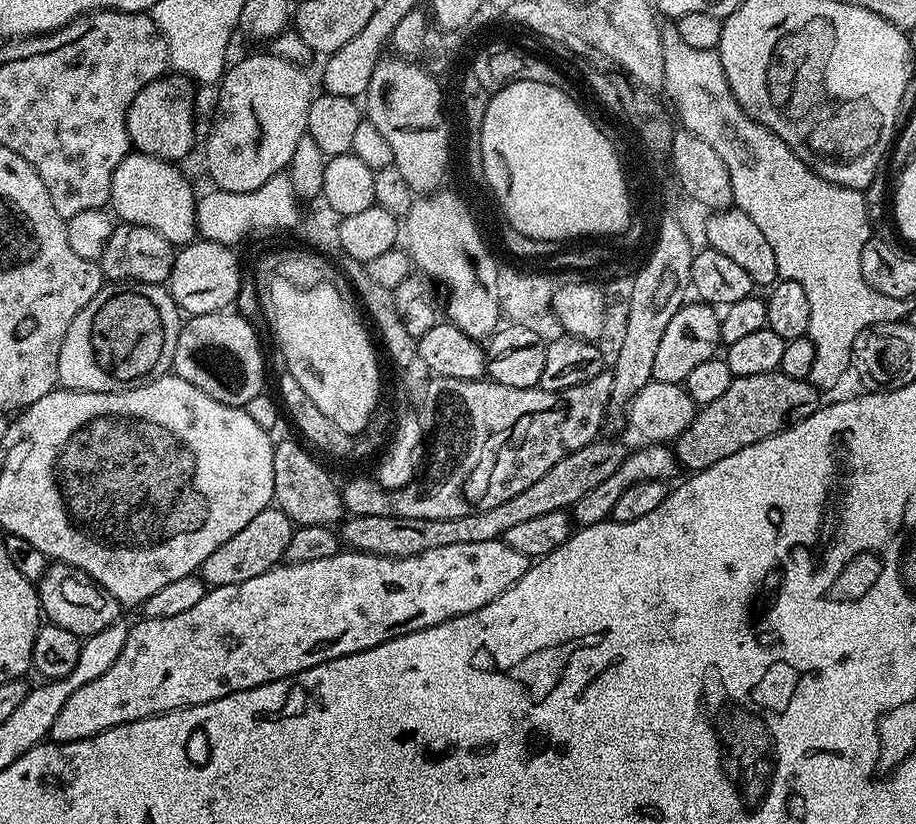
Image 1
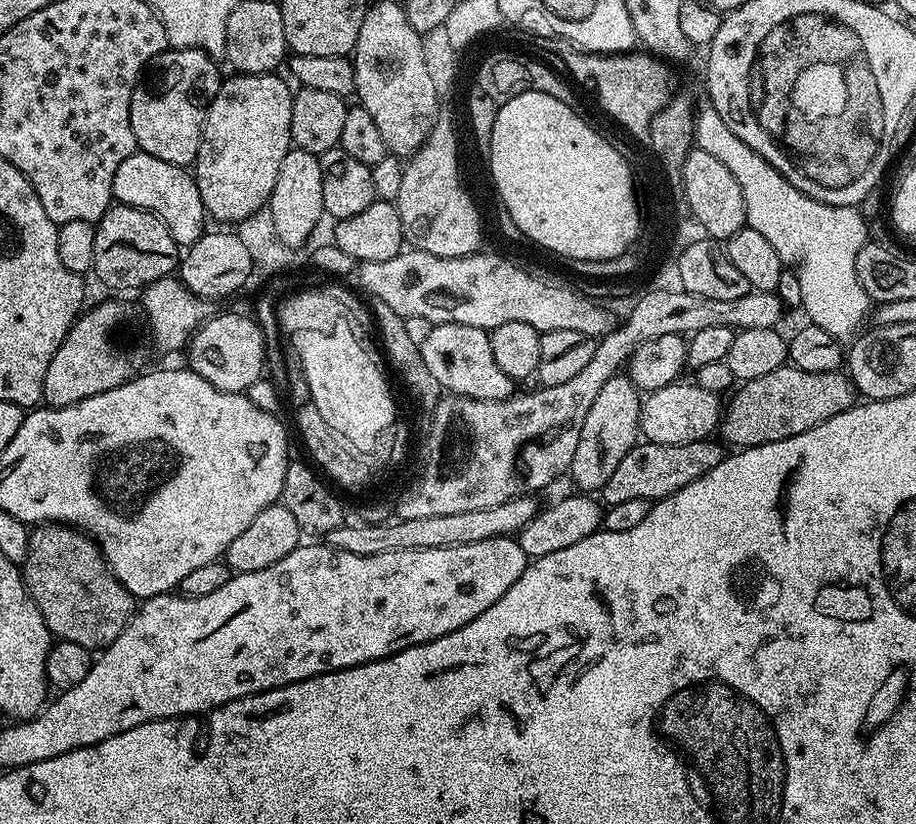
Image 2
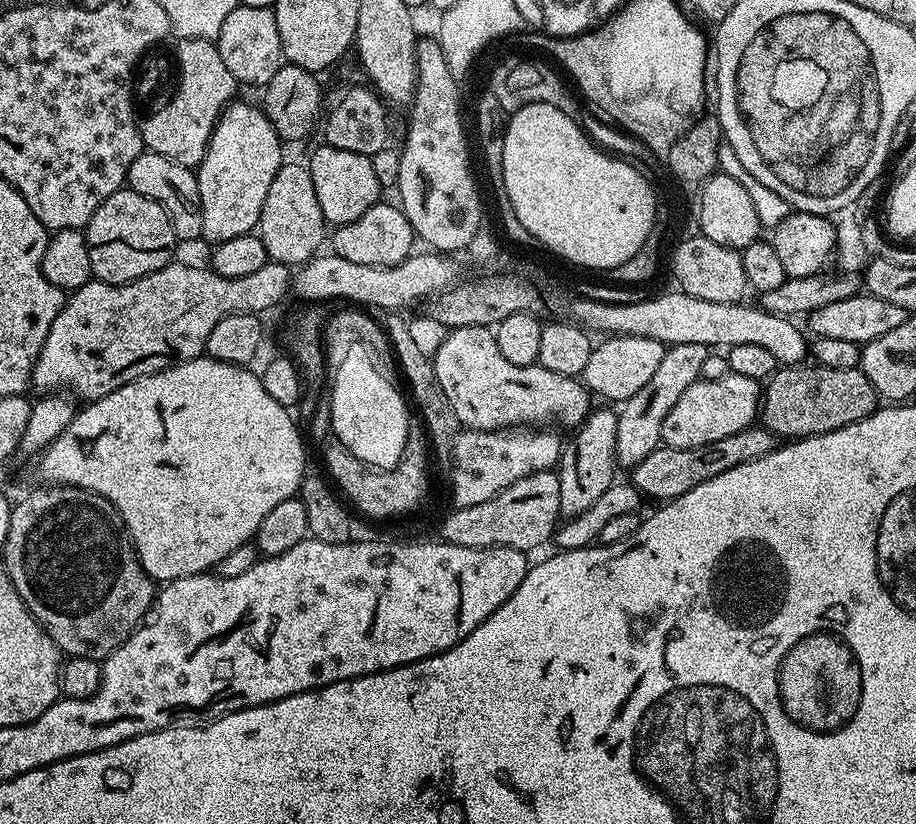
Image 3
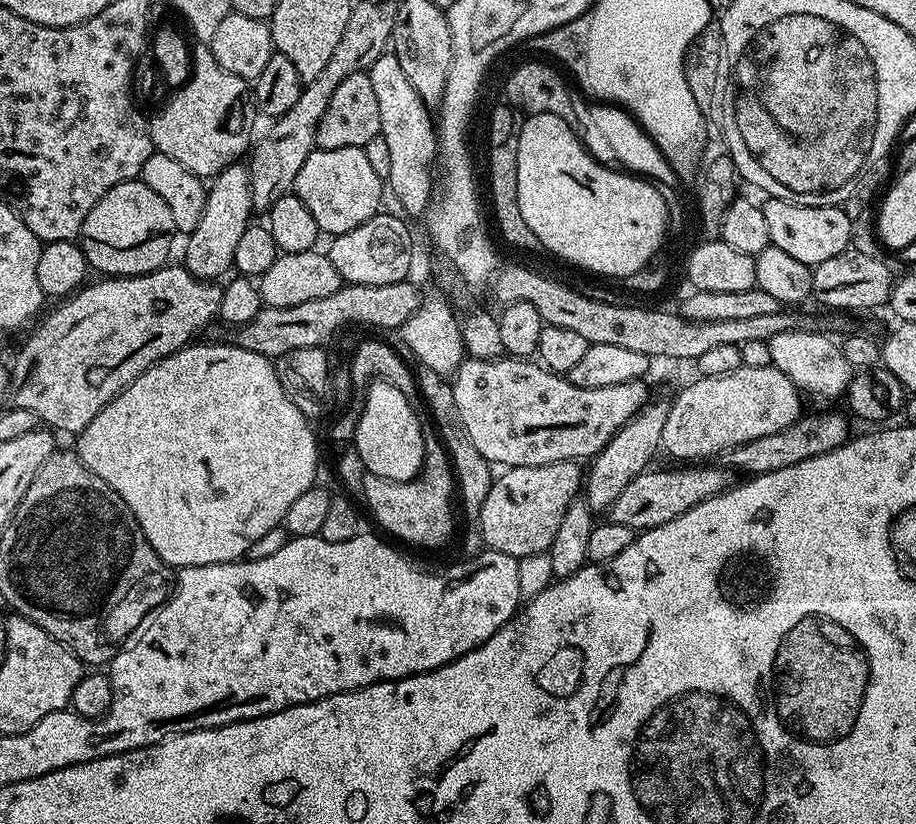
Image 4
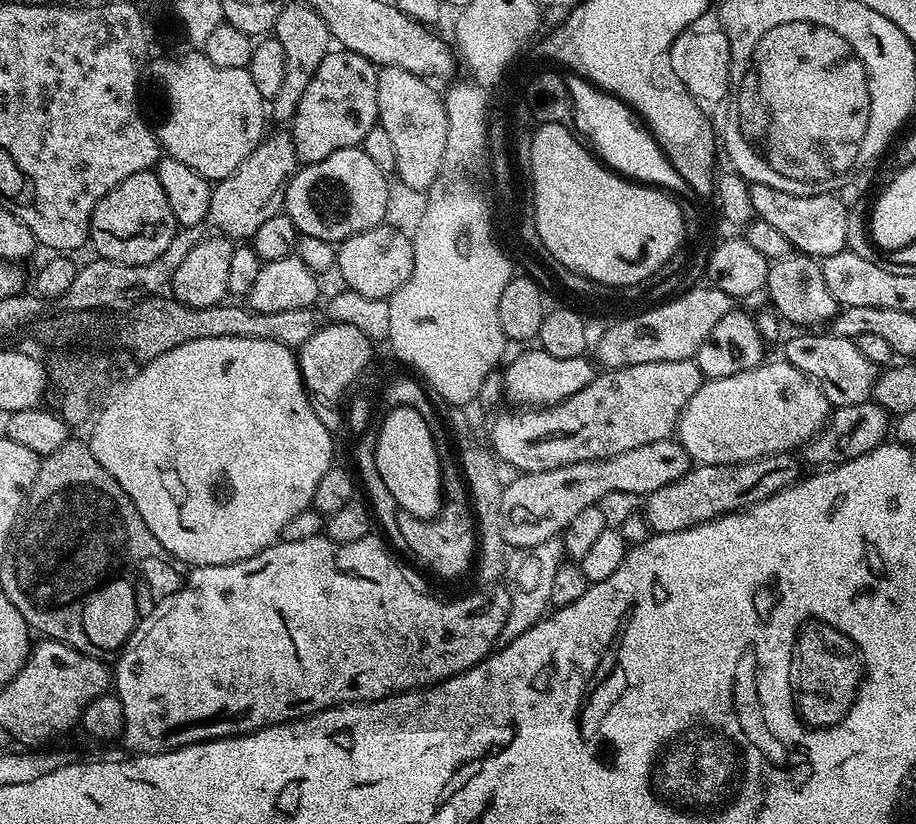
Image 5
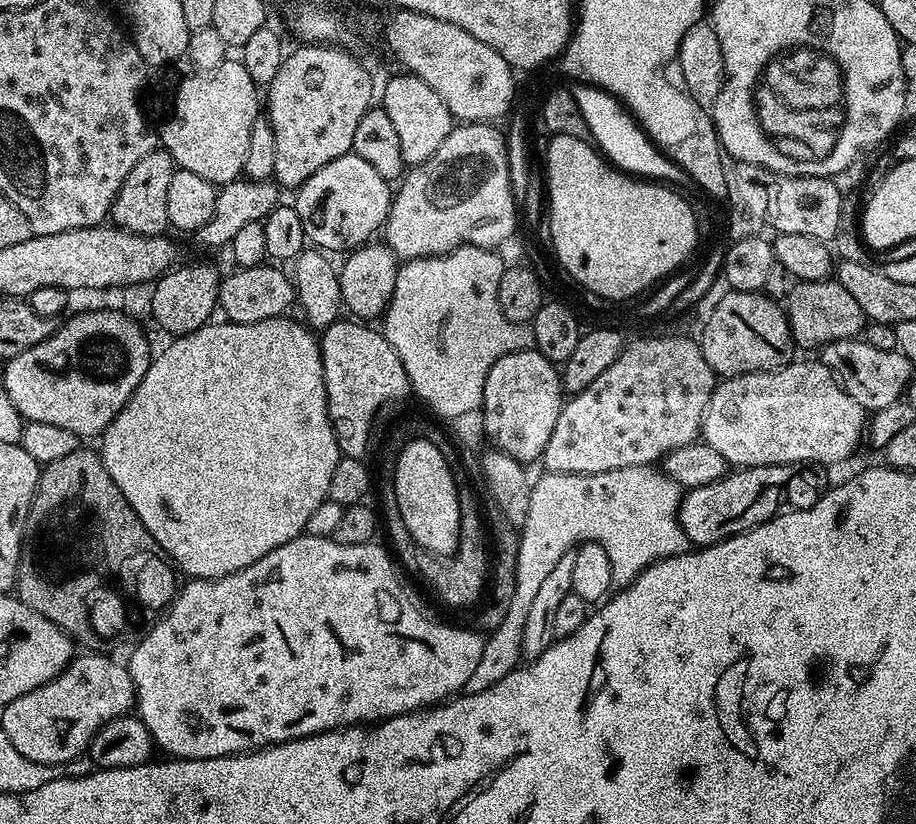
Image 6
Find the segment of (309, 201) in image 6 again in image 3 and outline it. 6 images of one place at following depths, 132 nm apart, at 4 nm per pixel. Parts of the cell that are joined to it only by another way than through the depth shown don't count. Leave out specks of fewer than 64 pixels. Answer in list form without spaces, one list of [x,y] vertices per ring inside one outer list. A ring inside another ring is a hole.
[[[320,146],[307,161],[309,174],[312,175],[314,191],[317,194],[318,205],[327,223],[339,226],[346,222],[354,222],[354,218],[362,218],[370,206],[374,206],[381,199],[381,186],[374,174],[372,157],[354,154],[350,150],[338,150]]]

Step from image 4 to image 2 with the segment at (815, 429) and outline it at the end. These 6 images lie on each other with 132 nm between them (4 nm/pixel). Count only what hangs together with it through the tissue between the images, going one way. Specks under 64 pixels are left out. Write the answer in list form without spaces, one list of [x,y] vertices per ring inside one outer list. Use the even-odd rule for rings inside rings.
[[[719,439],[695,440],[685,444],[650,444],[637,442],[622,458],[622,463],[614,469],[614,475],[606,478],[606,486],[602,490],[605,505],[626,502],[626,498],[642,498],[649,502],[665,500],[670,494],[682,490],[682,486],[690,486],[702,474],[710,474],[718,462],[722,462],[726,448]]]

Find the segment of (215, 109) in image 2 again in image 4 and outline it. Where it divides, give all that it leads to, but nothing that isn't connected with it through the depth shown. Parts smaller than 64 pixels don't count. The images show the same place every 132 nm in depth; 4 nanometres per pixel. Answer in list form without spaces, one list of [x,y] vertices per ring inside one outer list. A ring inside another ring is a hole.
[[[243,163],[231,164],[222,169],[215,177],[214,183],[208,188],[206,206],[202,210],[202,222],[187,233],[184,244],[184,259],[182,264],[188,272],[200,281],[219,281],[219,276],[227,268],[234,265],[234,249],[242,238],[242,230],[246,230],[254,216],[252,207],[252,188],[247,167]]]

